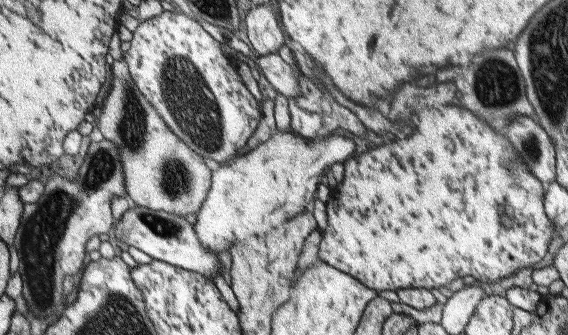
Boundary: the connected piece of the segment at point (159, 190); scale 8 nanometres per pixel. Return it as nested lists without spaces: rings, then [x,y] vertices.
[[[128,59],[114,60],[112,70],[115,70],[116,78],[113,78],[112,87],[108,98],[104,102],[104,109],[97,122],[98,127],[105,138],[119,146],[122,153],[122,160],[125,166],[126,184],[129,190],[130,198],[135,205],[148,207],[150,210],[158,212],[162,210],[178,216],[188,216],[188,214],[197,214],[207,200],[207,194],[212,189],[213,174],[206,163],[206,159],[192,150],[167,125],[161,114],[152,106],[144,92],[140,90],[135,76],[132,74]]]

